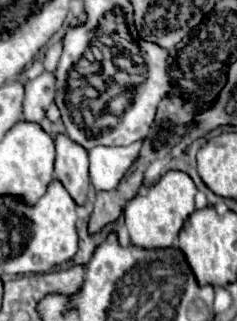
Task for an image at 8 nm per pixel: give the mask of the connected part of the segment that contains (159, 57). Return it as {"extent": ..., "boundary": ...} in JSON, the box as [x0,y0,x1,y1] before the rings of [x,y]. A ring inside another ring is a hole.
{"extent":[110,24,170,146],"boundary":[[[135,24],[134,38],[137,40],[137,43],[140,48],[142,48],[144,54],[146,54],[146,58],[148,58],[148,78],[144,78],[144,86],[140,86],[135,91],[137,94],[134,95],[130,105],[119,118],[119,126],[110,129],[117,130],[117,132],[114,133],[114,142],[116,140],[116,145],[118,146],[128,146],[135,141],[138,142],[138,140],[142,140],[142,138],[148,134],[148,130],[150,130],[150,126],[152,126],[152,122],[154,122],[154,114],[156,114],[156,106],[158,106],[160,98],[162,98],[164,94],[168,94],[168,92],[170,92],[168,66],[166,66],[168,52],[166,52],[164,48],[160,48],[160,46],[152,44],[152,42],[144,42],[144,40],[138,36]]]}

